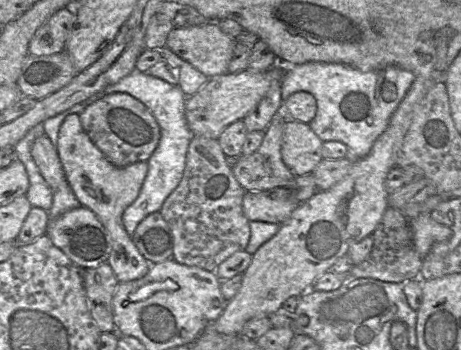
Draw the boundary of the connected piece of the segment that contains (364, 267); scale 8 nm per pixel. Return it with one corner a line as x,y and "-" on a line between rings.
388,206
373,232
373,247
368,257
360,264
354,265
349,275
354,278
373,278
383,282
404,284
418,278
422,258
416,252
410,220
398,209

